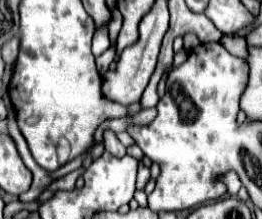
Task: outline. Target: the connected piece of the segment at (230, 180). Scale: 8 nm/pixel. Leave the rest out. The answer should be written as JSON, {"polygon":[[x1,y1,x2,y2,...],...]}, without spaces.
{"polygon":[[229,171,229,173,225,173,225,175,221,175,221,181,225,183,225,187,227,187,227,191,229,191,229,195,231,195,231,191,235,191,235,195,237,195,237,191,239,191,239,187,241,187,241,181,239,181,239,177,237,177,237,173,233,173,233,171]]}

